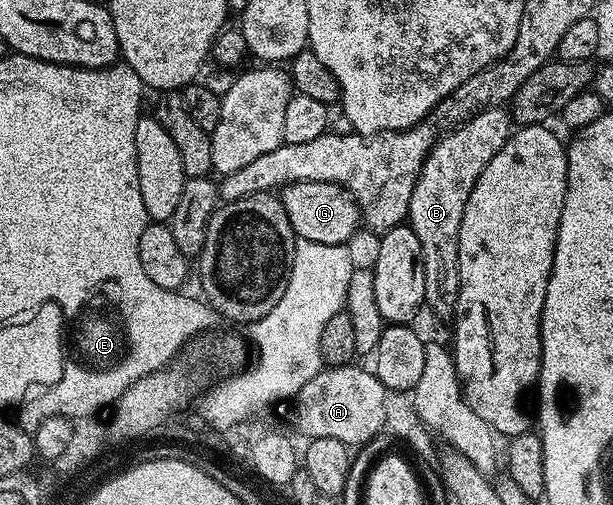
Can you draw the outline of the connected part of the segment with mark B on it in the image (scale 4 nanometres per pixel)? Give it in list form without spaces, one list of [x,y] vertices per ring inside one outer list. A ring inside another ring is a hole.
[[[493,106],[477,112],[466,123],[443,135],[433,144],[416,180],[414,194],[410,194],[407,223],[422,242],[422,278],[426,281],[424,303],[436,316],[453,315],[460,289],[458,266],[458,234],[462,214],[470,198],[470,190],[478,182],[482,170],[502,150],[510,135],[510,116],[503,107]]]

